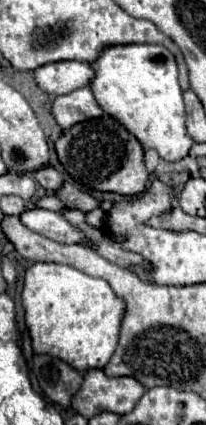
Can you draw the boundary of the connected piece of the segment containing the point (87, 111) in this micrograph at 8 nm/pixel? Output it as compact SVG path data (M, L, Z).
M85 87L67 95L57 95L51 103L51 113L61 129L69 129L75 123L101 117L103 109L95 101L91 89Z

